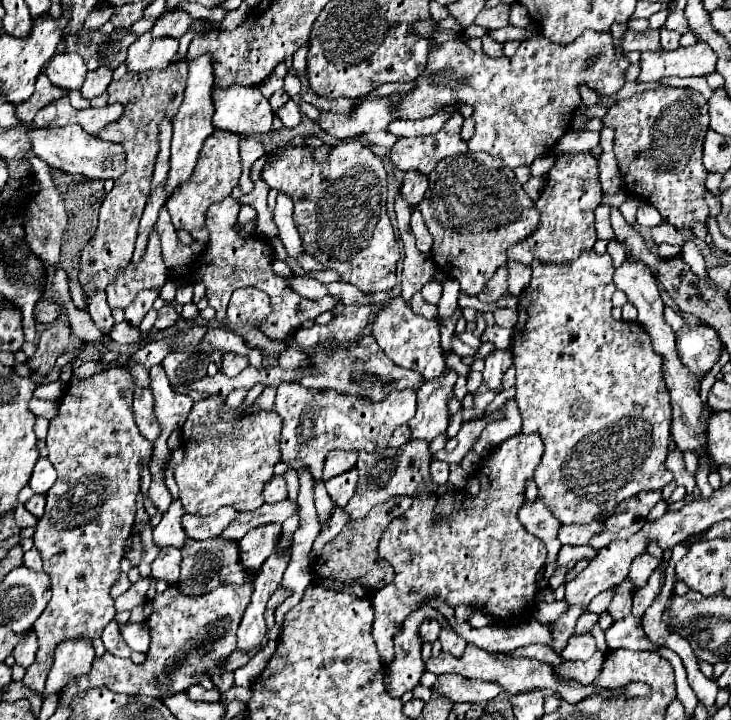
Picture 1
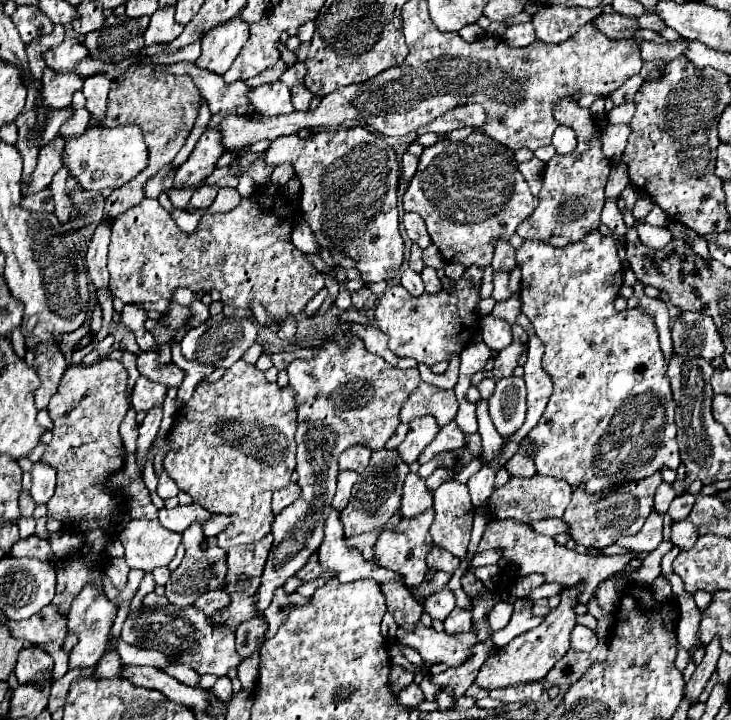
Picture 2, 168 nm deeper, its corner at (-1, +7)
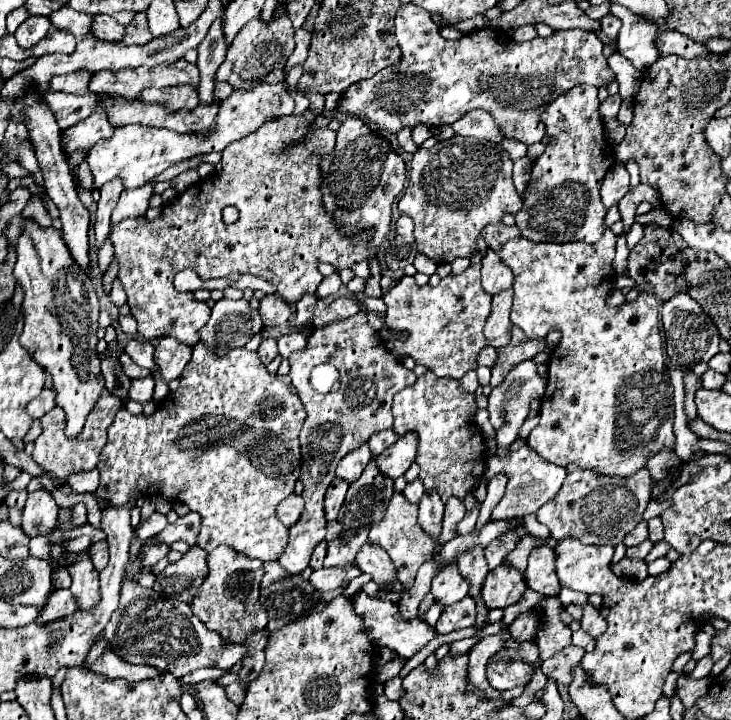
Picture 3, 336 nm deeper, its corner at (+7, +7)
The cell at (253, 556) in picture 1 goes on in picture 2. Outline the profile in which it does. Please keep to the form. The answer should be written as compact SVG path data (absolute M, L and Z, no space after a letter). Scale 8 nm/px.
M269 534L267 538L253 542L249 546L241 544L241 546L233 546L227 550L227 576L225 576L225 590L229 590L229 610L221 610L221 614L217 614L217 618L213 618L213 622L227 622L227 626L237 628L241 622L251 620L257 616L257 608L253 606L253 598L257 594L257 586L261 586L261 574L265 568L265 560L271 548L273 536Z

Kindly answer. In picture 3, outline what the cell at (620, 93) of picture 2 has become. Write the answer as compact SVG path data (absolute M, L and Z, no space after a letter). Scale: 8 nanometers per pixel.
M619 94L607 96L607 100L605 100L605 102L601 102L601 106L599 106L599 114L601 114L603 122L611 120L611 116L617 116L619 106L621 106L621 96L619 96Z

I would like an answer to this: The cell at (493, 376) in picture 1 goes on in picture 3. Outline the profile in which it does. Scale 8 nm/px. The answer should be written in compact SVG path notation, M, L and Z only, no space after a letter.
M513 289L499 293L499 296L493 298L493 308L491 308L491 316L485 322L483 328L483 336L487 340L489 346L493 348L501 348L509 342L511 338L511 320L510 312L513 301Z

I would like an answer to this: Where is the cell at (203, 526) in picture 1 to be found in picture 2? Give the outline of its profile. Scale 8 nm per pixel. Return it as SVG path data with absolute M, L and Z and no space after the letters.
M191 504L191 506L177 506L173 510L161 508L157 518L159 518L161 526L165 526L167 530L183 534L183 530L187 530L187 526L191 526L191 522L199 520L201 524L205 524L205 520L209 520L211 514L205 508L201 508L197 504Z

